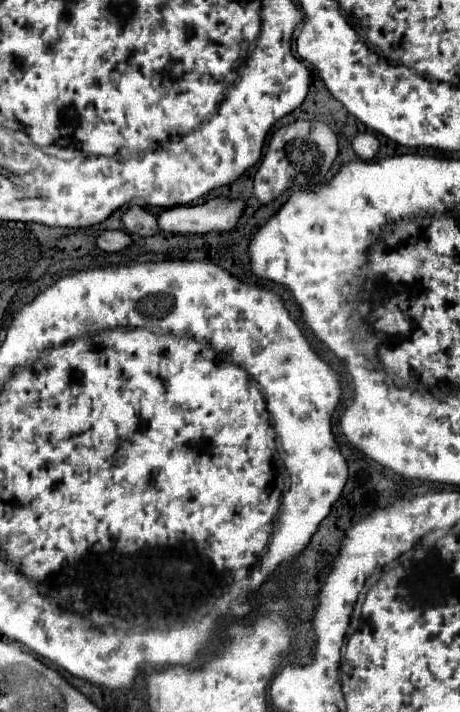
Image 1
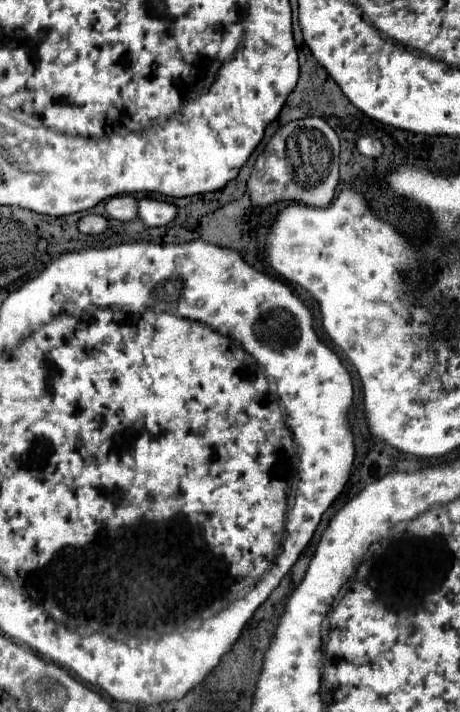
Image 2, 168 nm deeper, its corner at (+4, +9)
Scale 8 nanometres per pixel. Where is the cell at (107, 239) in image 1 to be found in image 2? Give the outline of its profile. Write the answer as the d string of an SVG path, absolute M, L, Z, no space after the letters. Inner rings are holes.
M88 213L88 215L84 215L84 217L78 221L78 229L80 229L82 233L98 235L98 233L102 233L102 231L108 229L108 219L102 217L102 215Z

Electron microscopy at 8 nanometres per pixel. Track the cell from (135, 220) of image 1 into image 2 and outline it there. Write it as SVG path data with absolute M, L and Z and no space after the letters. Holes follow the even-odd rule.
M118 195L106 201L106 215L118 221L132 221L136 219L136 199L130 195Z

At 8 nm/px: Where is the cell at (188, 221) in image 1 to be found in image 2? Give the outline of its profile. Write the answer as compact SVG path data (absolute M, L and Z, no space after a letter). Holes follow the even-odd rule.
M142 197L142 199L138 199L138 217L148 227L162 227L176 217L176 207L166 201Z

